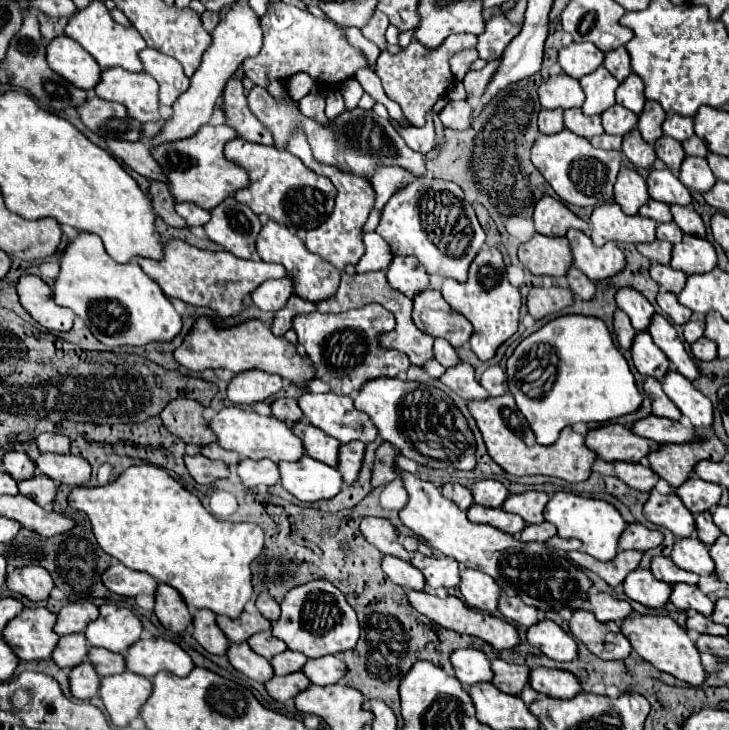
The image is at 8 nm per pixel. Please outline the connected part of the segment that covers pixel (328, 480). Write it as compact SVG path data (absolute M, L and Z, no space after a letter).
M309 456L299 462L279 462L279 472L281 486L305 504L333 498L343 488L343 478L335 468Z

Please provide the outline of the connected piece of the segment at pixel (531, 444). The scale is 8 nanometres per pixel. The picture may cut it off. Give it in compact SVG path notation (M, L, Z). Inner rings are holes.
M509 392L499 398L471 400L469 412L475 418L481 434L483 434L489 456L505 472L509 472L513 476L535 476L535 474L557 476L567 482L583 482L591 476L591 466L597 460L597 454L585 446L585 438L581 434L573 432L573 428L565 428L553 446L541 446L535 440L535 434L529 428L525 416L519 414L517 404Z

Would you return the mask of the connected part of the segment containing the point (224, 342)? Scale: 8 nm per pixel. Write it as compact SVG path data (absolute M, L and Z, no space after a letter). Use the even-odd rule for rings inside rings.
M199 318L173 356L179 364L183 364L187 370L193 370L193 372L203 372L207 368L211 370L227 368L239 374L239 372L257 368L267 374L279 374L281 378L293 382L299 388L307 388L309 380L317 378L313 364L307 358L299 356L295 344L287 342L285 338L275 336L271 328L263 324L261 320L247 320L235 328L219 330L211 320Z

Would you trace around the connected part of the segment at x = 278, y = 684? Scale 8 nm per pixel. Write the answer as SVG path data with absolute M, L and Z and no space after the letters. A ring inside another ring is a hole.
M293 672L293 674L287 674L287 676L275 676L271 678L265 688L267 688L267 694L277 700L277 702L287 702L291 698L295 698L301 690L305 690L309 686L309 678L303 674L303 672Z

